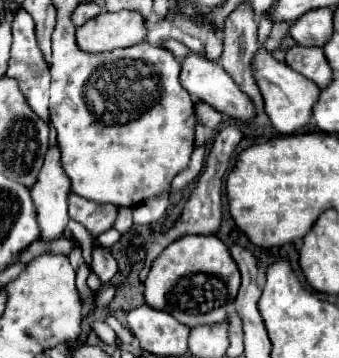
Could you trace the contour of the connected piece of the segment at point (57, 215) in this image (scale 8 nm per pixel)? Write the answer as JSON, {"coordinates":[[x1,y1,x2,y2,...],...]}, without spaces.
{"coordinates":[[58,144,50,146,44,158,44,166,32,186,32,198,38,212,38,224,42,228,42,240,50,242,62,236,68,224,68,196,70,178,60,164]]}

